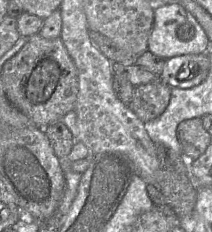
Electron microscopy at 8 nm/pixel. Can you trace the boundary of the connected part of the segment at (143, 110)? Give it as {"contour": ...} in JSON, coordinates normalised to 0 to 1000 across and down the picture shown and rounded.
{"contour":[[[755,341],[632,375],[608,466],[675,526],[745,509],[797,453],[807,379]]]}

